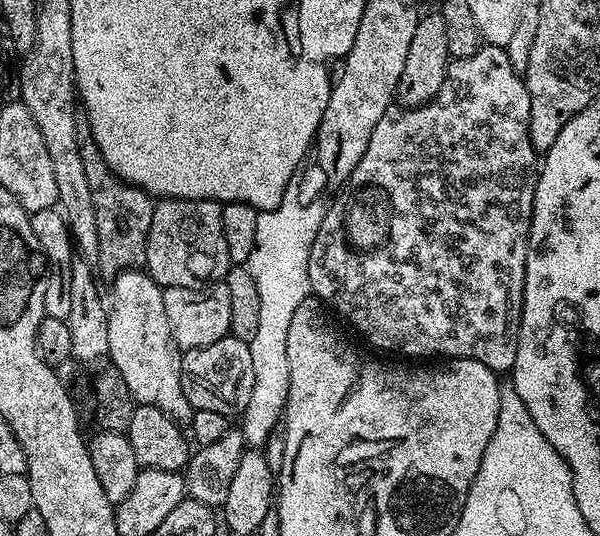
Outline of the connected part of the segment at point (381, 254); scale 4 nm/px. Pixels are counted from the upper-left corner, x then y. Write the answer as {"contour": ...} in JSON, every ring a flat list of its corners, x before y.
{"contour":[[486,44,479,48,474,56,460,58,459,60,451,59,449,66,446,68,444,86,440,86,438,93,428,103,420,105,419,108,392,106,384,114,384,118,380,118,380,122,376,122,376,130,372,130,372,138,368,138,368,150,364,150,364,158,360,158,356,170,352,170,352,174,346,179,345,184,341,185,339,192,342,193,331,204,328,204,324,218,320,222,320,230,312,242,312,250,308,258,308,278,310,279,311,293,315,297,318,295,323,300,321,303,327,309,334,308,335,313,333,312,333,315,335,317,337,317,336,315,343,316,374,348,383,348,386,352,399,352,402,356,442,356,441,358,453,358,455,360,475,360,476,362,484,362,484,366,488,366,493,372,509,373,516,362,518,331,522,321,522,291,526,281,526,249,530,247,530,223,534,213,534,186,536,183,536,160,534,164,534,159,536,159,536,153,528,134,529,121,530,99,528,98,526,81,508,62,505,47,497,44]]}

